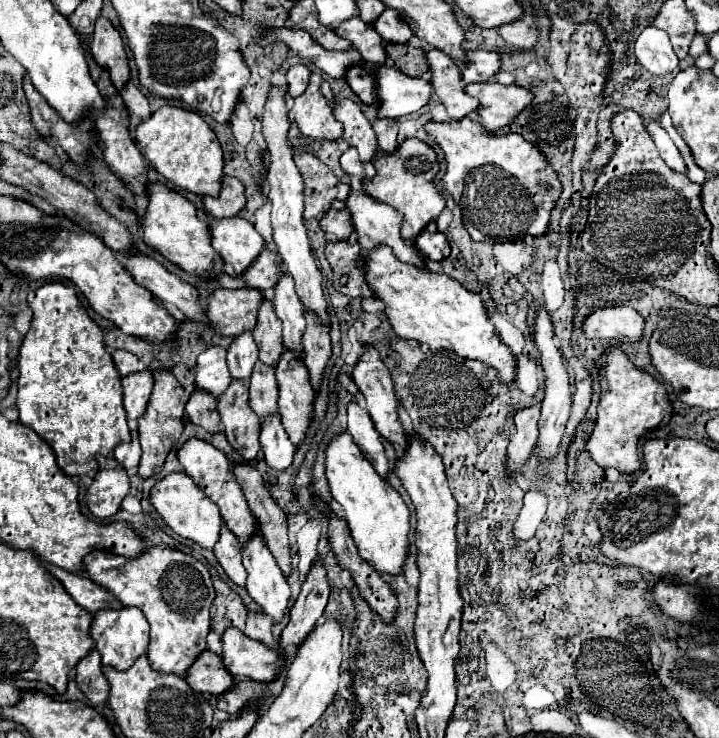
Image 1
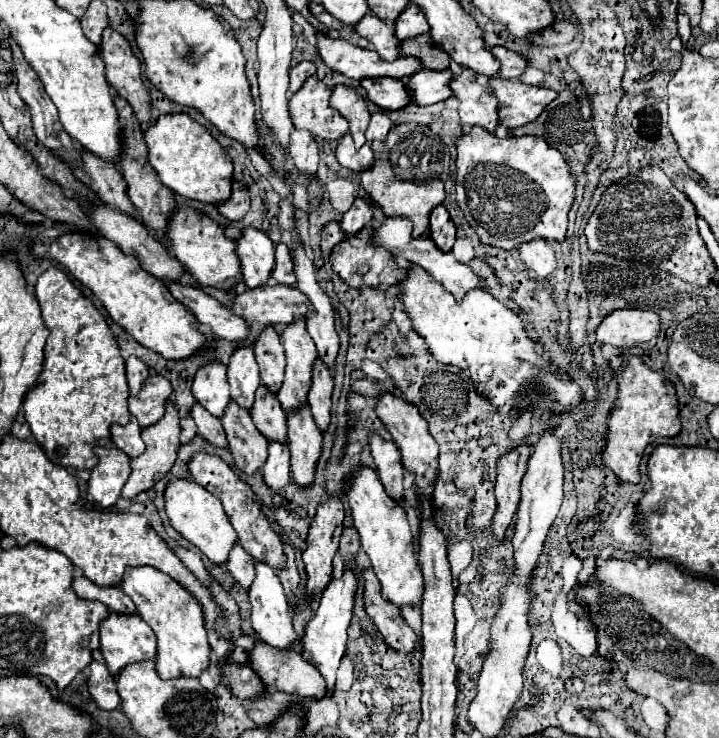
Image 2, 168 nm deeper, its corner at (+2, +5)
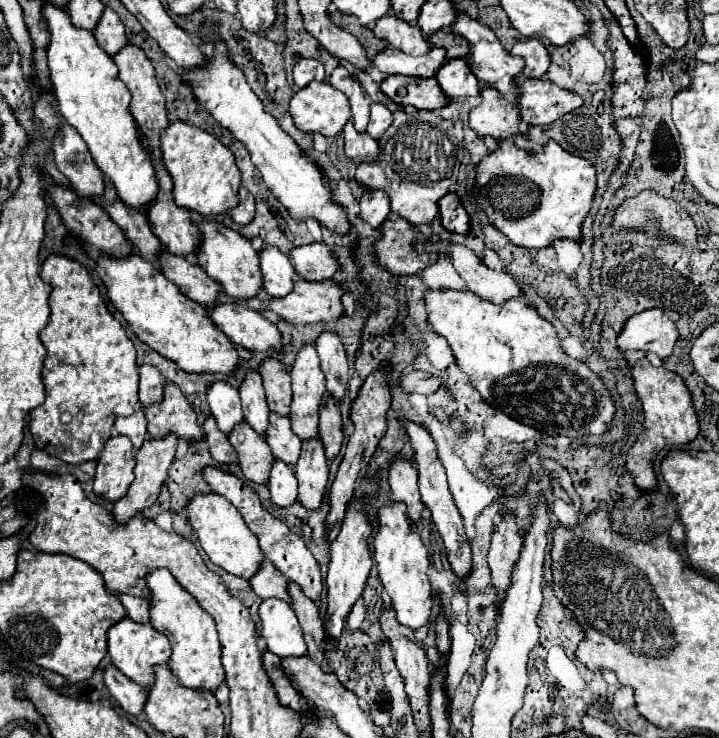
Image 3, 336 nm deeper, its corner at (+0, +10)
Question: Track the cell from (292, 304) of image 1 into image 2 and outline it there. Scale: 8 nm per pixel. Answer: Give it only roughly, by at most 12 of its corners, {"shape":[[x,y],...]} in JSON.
{"shape":[[305,321],[281,333],[287,369],[277,399],[285,413],[307,403],[317,359]]}

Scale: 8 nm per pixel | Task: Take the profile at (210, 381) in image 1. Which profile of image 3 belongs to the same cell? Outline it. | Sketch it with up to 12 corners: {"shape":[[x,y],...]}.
{"shape":[[223,380],[207,388],[219,430],[243,420],[237,388]]}

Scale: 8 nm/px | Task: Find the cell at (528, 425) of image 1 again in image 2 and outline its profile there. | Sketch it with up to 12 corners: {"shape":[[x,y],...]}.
{"shape":[[531,447],[499,459],[493,539],[501,543],[521,497]]}

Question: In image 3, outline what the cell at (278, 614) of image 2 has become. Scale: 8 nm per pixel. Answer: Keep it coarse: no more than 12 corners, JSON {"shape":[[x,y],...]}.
{"shape":[[265,598],[259,606],[261,636],[273,654],[307,652],[289,602]]}

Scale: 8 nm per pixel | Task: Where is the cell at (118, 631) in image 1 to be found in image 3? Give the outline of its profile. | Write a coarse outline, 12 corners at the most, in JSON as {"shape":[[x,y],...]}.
{"shape":[[123,618],[109,628],[111,662],[141,686],[171,656],[151,624]]}

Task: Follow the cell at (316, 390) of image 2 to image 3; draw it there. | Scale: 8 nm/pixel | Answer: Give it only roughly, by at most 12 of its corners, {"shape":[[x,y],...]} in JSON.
{"shape":[[333,396],[319,408],[319,436],[331,462],[343,444],[341,414]]}

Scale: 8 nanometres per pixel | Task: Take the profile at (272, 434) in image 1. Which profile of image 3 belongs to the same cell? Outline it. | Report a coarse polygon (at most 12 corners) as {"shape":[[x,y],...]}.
{"shape":[[275,460],[267,480],[271,502],[285,508],[297,500],[293,468]]}

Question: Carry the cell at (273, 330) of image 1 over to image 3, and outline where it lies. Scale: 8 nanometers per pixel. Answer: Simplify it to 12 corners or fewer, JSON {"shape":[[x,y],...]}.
{"shape":[[279,358],[259,366],[267,404],[289,414],[291,376]]}

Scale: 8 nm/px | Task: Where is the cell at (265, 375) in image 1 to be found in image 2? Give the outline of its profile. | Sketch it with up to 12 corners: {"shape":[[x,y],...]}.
{"shape":[[257,389],[251,417],[269,441],[287,441],[277,397]]}

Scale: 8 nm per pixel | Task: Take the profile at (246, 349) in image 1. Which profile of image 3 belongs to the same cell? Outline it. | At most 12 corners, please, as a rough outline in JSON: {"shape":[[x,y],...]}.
{"shape":[[247,370],[239,384],[245,420],[265,434],[269,408],[261,376]]}

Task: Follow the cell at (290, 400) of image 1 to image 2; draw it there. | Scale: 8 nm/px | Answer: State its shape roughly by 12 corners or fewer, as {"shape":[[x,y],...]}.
{"shape":[[309,405],[289,413],[293,481],[309,487],[323,435]]}

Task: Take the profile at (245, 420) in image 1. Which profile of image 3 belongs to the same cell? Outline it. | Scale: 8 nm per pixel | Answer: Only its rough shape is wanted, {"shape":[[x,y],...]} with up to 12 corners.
{"shape":[[241,420],[229,442],[245,478],[265,484],[275,460],[267,440]]}

